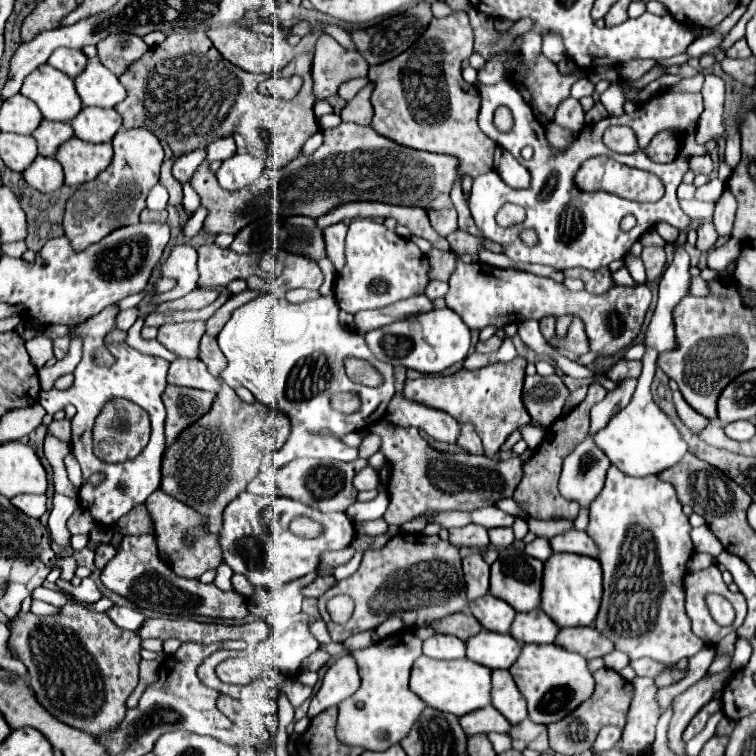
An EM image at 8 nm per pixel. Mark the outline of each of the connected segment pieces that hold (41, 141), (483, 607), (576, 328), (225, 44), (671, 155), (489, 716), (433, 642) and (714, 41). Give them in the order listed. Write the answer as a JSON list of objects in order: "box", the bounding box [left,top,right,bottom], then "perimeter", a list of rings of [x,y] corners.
[{"box":[33,120,73,156],"perimeter":[[[43,120],[39,128],[33,132],[33,136],[37,140],[41,156],[55,156],[57,148],[73,136],[73,128],[69,122]]]},{"box":[469,594,515,634],"perimeter":[[[485,594],[477,600],[473,600],[469,604],[469,608],[471,608],[471,614],[479,620],[479,624],[485,630],[501,632],[501,634],[509,632],[513,616],[515,616],[515,610],[509,604],[505,604],[503,600],[497,600],[491,594]]]},{"box":[551,316,589,356],"perimeter":[[[577,316],[573,318],[567,334],[565,334],[565,336],[557,336],[557,334],[555,334],[555,336],[551,338],[551,342],[553,342],[555,348],[573,352],[573,354],[577,354],[577,356],[581,356],[581,354],[585,354],[585,352],[589,350],[589,344],[585,342],[585,328],[583,328],[583,324],[581,324],[581,320],[579,320]]]},{"box":[207,24,275,72],"perimeter":[[[239,24],[207,30],[209,40],[219,54],[245,72],[265,72],[275,64],[273,38],[255,34]]]},{"box":[647,132,679,162],"perimeter":[[[659,132],[647,148],[649,158],[655,162],[673,162],[677,152],[679,152],[679,138],[675,138],[671,132]]]},{"box":[459,706,511,736],"perimeter":[[[485,706],[485,708],[479,708],[477,712],[469,712],[469,714],[461,716],[459,724],[467,736],[511,730],[511,724],[493,706]]]},{"box":[423,634,465,660],"perimeter":[[[433,634],[423,642],[423,654],[439,660],[455,660],[465,656],[465,642],[457,636]]]},{"box":[687,34,725,58],"perimeter":[[[709,34],[709,36],[701,36],[697,38],[689,48],[687,48],[687,54],[691,58],[701,58],[703,54],[715,50],[717,46],[721,46],[721,42],[725,40],[725,34]]]}]

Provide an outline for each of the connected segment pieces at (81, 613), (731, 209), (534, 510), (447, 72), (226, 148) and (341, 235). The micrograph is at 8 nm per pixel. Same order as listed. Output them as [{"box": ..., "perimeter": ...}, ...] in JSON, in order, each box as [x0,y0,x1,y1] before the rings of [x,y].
[{"box":[9,604,141,738],"perimeter":[[[65,604],[55,616],[35,616],[31,612],[21,612],[11,624],[9,644],[17,652],[19,660],[27,666],[29,686],[33,688],[39,704],[59,722],[81,732],[89,732],[95,738],[119,728],[121,720],[125,718],[125,700],[139,682],[141,638],[137,632],[115,626],[105,612],[99,614],[79,604]]]},{"box":[713,188,737,236],"perimeter":[[[725,188],[721,198],[715,204],[715,216],[713,216],[713,224],[719,232],[719,236],[729,236],[731,234],[733,220],[735,220],[735,210],[737,210],[737,200],[729,192],[729,188]]]},{"box":[515,384,607,520],"perimeter":[[[591,384],[585,400],[581,404],[577,404],[569,414],[557,418],[547,428],[545,440],[535,450],[535,454],[523,464],[523,480],[521,480],[519,488],[515,490],[515,502],[523,510],[527,510],[527,514],[531,518],[537,518],[537,520],[551,520],[553,516],[561,516],[561,518],[569,518],[569,520],[577,518],[579,504],[573,502],[573,500],[565,500],[559,494],[557,482],[559,482],[559,474],[561,474],[561,466],[563,466],[565,456],[571,454],[575,450],[575,446],[579,442],[583,442],[589,434],[589,410],[591,410],[591,406],[601,402],[605,398],[605,394],[607,394],[607,390],[601,384]]]},{"box":[369,12,495,176],"perimeter":[[[453,12],[445,18],[433,18],[427,32],[401,56],[387,60],[385,64],[371,66],[369,68],[369,80],[373,80],[377,86],[373,90],[375,96],[375,116],[371,120],[371,128],[377,130],[377,134],[425,152],[441,152],[449,156],[457,156],[461,160],[461,174],[481,176],[489,170],[493,170],[493,150],[495,144],[479,130],[477,126],[477,112],[479,112],[479,90],[473,84],[467,84],[461,76],[461,62],[469,58],[473,52],[473,30],[469,24],[467,12]]]},{"box":[207,138,237,162],"perimeter":[[[221,138],[221,140],[215,140],[213,144],[207,146],[207,162],[213,162],[213,160],[227,160],[231,158],[233,154],[237,152],[237,146],[235,146],[235,140],[233,138]]]},{"box":[323,222,347,270],"perimeter":[[[345,222],[327,226],[327,228],[323,230],[327,256],[331,258],[331,262],[335,264],[337,270],[341,270],[343,264],[345,264],[345,254],[343,254],[343,250],[345,250],[345,248],[343,248],[343,246],[345,246],[345,234],[347,234],[347,224],[345,224]]]}]

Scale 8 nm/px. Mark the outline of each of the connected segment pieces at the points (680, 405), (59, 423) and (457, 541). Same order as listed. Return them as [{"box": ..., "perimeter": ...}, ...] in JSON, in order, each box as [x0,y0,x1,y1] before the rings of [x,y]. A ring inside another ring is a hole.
[{"box":[673,392,709,432],"perimeter":[[[673,392],[673,402],[677,408],[679,418],[685,422],[685,426],[689,426],[693,432],[699,432],[699,428],[705,428],[705,424],[709,422],[705,416],[701,416],[699,412],[695,412],[681,396],[681,392]]]},{"box":[47,418,72,442],"perimeter":[[[67,418],[63,420],[53,420],[49,426],[47,426],[47,434],[55,437],[66,437],[66,442],[69,442],[72,437],[71,422]]]},{"box":[449,524,489,548],"perimeter":[[[467,524],[463,528],[449,530],[449,540],[451,540],[451,544],[455,544],[459,548],[461,546],[485,548],[489,544],[489,538],[487,538],[483,526],[479,526],[479,524]]]}]

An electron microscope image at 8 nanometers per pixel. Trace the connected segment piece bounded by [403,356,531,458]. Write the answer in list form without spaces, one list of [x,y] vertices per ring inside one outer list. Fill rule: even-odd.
[[[517,356],[511,362],[487,364],[473,372],[455,372],[451,376],[423,376],[417,380],[407,380],[403,396],[411,402],[443,410],[457,418],[459,424],[473,424],[475,432],[483,440],[487,458],[493,458],[511,432],[531,422],[531,416],[521,404],[521,388],[526,366],[526,359]]]

